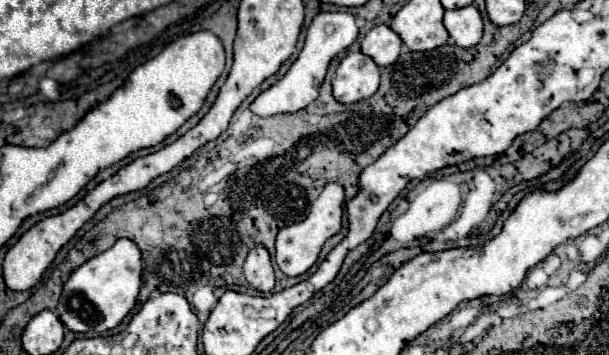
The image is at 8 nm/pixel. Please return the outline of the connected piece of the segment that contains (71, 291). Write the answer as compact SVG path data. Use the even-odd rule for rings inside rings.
M119 239L111 249L95 255L71 273L63 287L57 315L71 331L77 333L103 333L115 329L135 307L141 281L143 261L139 247L129 239Z

